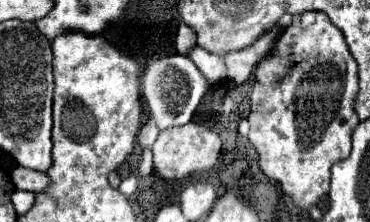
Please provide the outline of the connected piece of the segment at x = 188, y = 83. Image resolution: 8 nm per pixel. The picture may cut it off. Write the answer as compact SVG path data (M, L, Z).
M170 55L152 61L142 75L142 97L148 105L148 111L160 129L168 129L174 125L184 125L192 119L196 107L200 105L204 93L208 89L206 77L198 71L190 57Z

